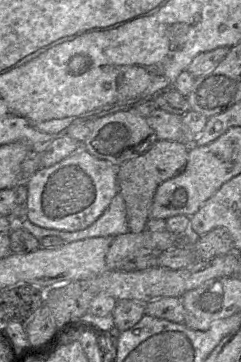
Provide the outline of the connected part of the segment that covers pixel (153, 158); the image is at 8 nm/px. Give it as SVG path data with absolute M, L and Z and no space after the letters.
M157 140L143 154L117 167L118 191L126 204L129 231L139 233L146 230L158 186L185 170L189 149L190 145L185 141Z

